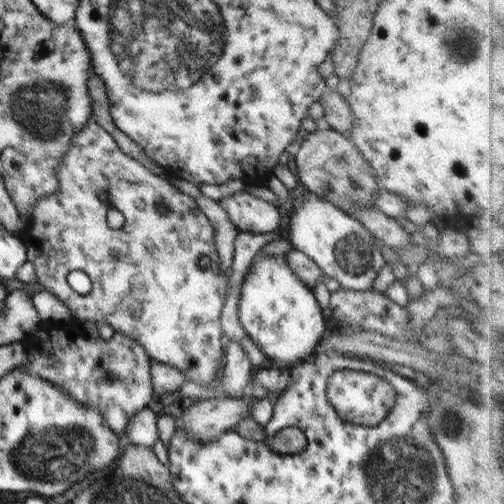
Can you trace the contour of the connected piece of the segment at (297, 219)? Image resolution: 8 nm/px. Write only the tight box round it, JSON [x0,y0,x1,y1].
[290,192,386,291]

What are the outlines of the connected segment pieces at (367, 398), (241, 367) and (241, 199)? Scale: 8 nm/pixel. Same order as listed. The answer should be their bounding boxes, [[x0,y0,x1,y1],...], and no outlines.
[[327,370,396,426],[216,339,251,398],[220,191,280,234]]

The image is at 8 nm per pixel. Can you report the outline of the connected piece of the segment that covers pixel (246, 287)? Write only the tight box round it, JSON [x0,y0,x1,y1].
[238,250,326,369]

